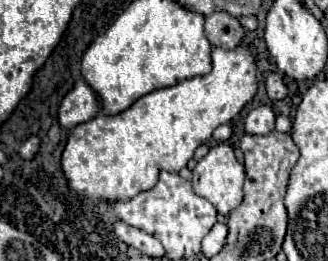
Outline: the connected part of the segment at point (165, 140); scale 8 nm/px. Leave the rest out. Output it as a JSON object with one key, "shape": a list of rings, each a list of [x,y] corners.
{"shape":[[[238,45],[234,49],[212,49],[212,71],[202,77],[194,77],[194,81],[180,81],[172,87],[164,87],[140,97],[128,111],[120,115],[96,115],[94,119],[80,123],[72,129],[68,137],[68,145],[62,153],[62,169],[68,179],[68,185],[90,201],[98,199],[132,199],[134,195],[152,189],[158,183],[160,169],[170,173],[178,173],[192,159],[198,145],[210,141],[214,129],[218,125],[230,123],[246,103],[258,91],[258,61],[250,51],[250,45]]]}

